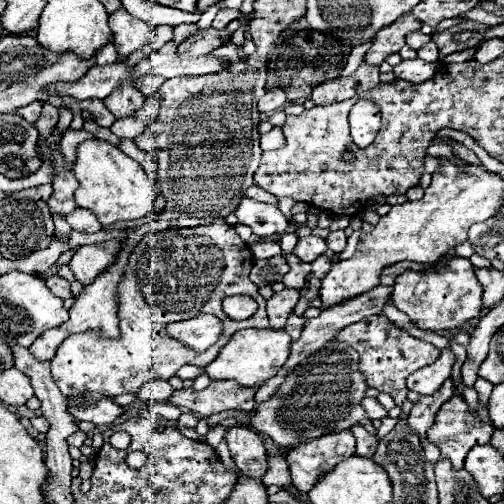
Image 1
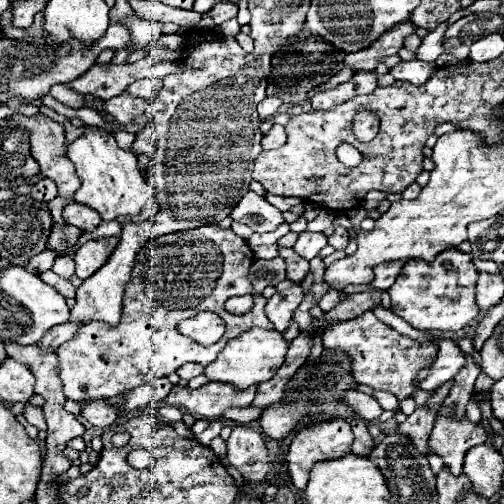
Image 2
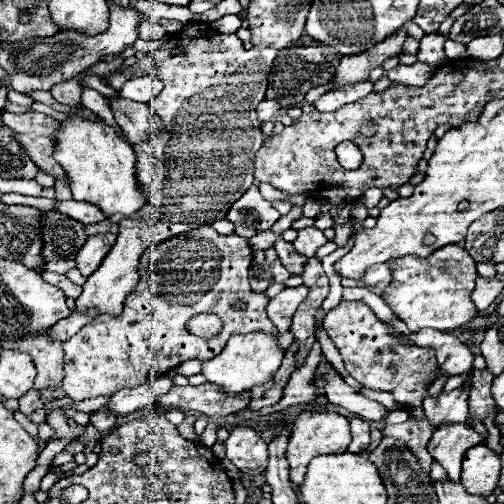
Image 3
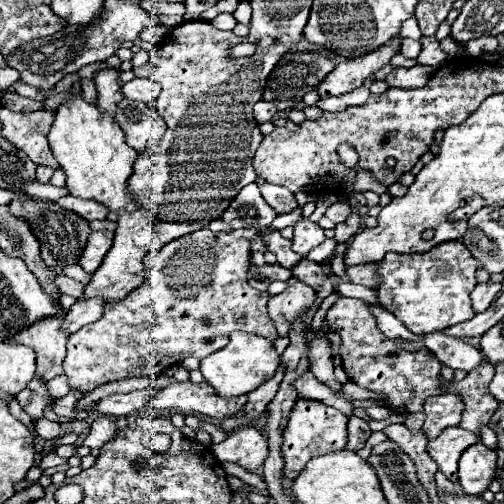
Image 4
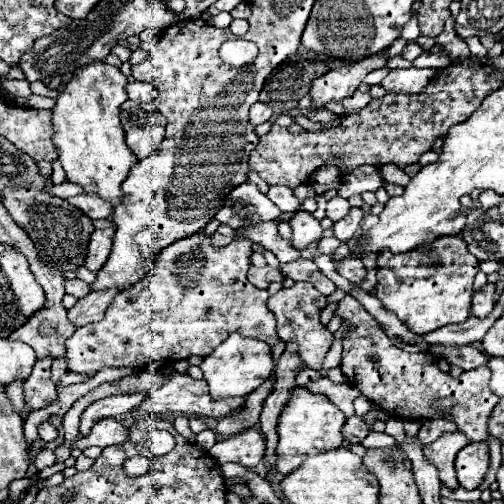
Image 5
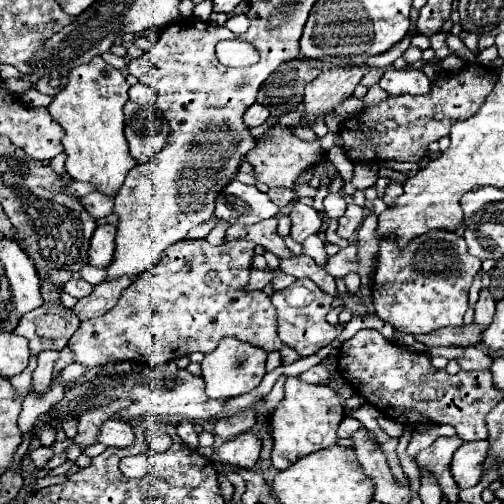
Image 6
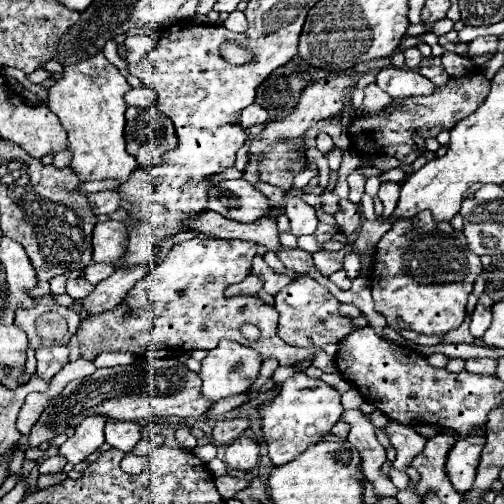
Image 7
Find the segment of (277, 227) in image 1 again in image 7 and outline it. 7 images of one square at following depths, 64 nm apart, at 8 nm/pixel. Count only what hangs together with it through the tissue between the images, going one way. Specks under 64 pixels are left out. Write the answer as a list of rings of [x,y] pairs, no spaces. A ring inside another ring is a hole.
[[[224,180],[208,190],[208,208],[238,222],[252,222],[266,216],[270,202],[246,180]]]

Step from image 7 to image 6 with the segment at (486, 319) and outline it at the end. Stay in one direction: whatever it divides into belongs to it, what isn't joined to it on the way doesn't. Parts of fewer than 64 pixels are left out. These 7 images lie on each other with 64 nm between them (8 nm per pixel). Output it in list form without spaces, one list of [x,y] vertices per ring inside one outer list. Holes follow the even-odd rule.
[[[488,288],[480,290],[480,298],[474,306],[474,324],[480,326],[490,326],[492,324],[492,316],[494,316],[494,298],[490,296]]]

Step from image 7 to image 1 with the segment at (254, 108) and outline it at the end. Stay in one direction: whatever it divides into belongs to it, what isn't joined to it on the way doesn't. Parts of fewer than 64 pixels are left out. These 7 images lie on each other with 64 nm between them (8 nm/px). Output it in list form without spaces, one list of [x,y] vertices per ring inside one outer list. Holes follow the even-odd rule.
[[[274,88],[274,90],[266,92],[266,94],[258,100],[258,110],[260,110],[260,114],[270,116],[270,114],[272,114],[272,112],[276,112],[278,108],[282,108],[282,106],[284,106],[284,102],[286,102],[286,94],[284,94],[282,90]]]

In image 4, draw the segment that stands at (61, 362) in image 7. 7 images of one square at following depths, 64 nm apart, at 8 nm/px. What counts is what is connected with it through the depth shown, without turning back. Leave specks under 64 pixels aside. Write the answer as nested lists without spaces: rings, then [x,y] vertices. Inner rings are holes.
[[[38,374],[34,376],[34,380],[32,380],[16,398],[18,398],[20,406],[22,406],[32,418],[40,418],[42,412],[44,412],[44,408],[46,408],[48,404],[52,404],[52,400],[54,400],[54,398],[50,396],[48,388],[46,388],[46,382],[40,380]]]

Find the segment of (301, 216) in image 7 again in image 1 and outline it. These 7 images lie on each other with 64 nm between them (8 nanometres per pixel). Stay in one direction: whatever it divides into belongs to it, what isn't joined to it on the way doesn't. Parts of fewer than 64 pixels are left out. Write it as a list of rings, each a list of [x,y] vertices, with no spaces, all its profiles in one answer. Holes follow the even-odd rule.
[[[306,236],[306,238],[300,238],[298,240],[298,244],[296,244],[296,248],[294,248],[294,254],[300,258],[300,260],[304,260],[304,262],[312,262],[312,260],[316,260],[320,254],[324,254],[326,252],[326,242],[324,242],[324,238],[320,238],[320,236]]]

